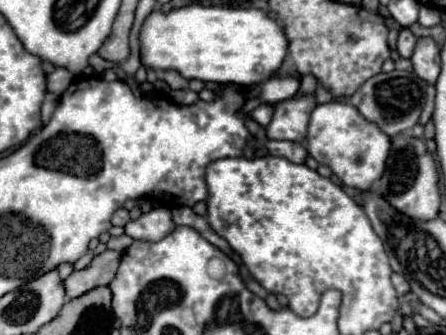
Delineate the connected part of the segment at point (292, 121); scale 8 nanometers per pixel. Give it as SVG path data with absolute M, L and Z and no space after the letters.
M313 95L293 97L275 105L273 121L267 127L267 135L271 139L287 139L287 141L303 141L307 135L307 123L311 111L317 107Z

